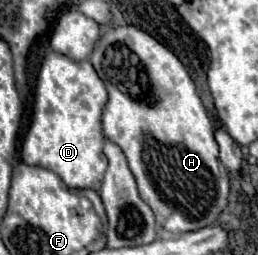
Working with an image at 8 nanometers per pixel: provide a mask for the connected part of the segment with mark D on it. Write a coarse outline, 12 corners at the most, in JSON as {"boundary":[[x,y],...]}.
{"boundary":[[48,52],[22,160],[100,190],[106,86]]}

